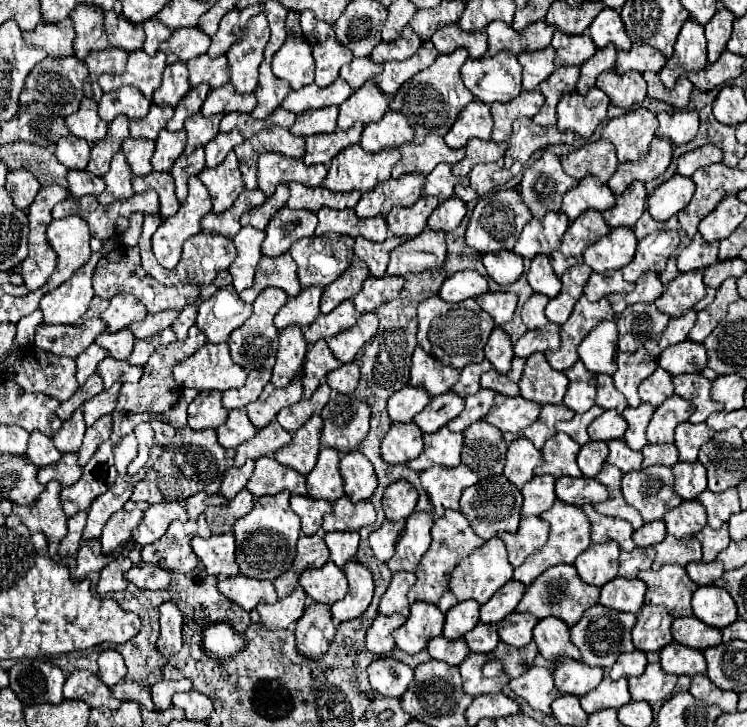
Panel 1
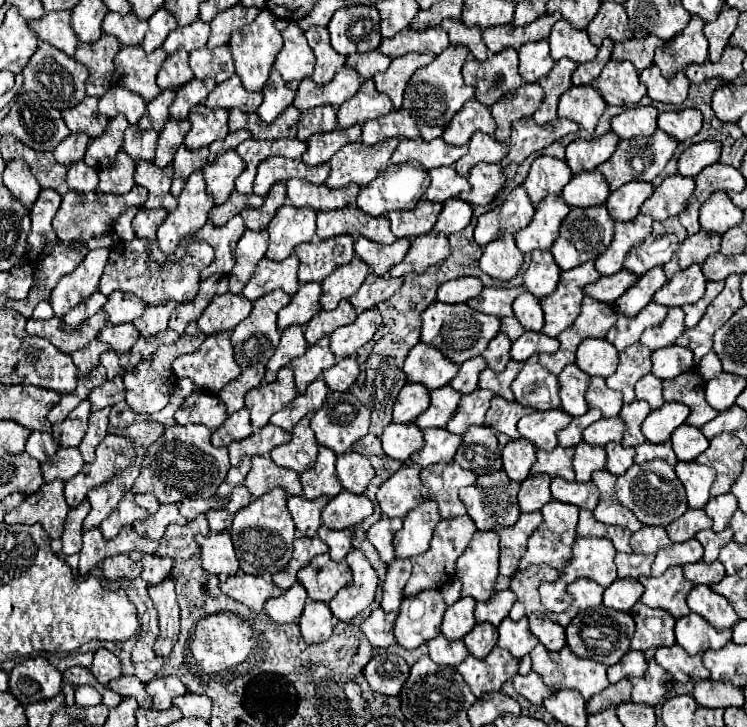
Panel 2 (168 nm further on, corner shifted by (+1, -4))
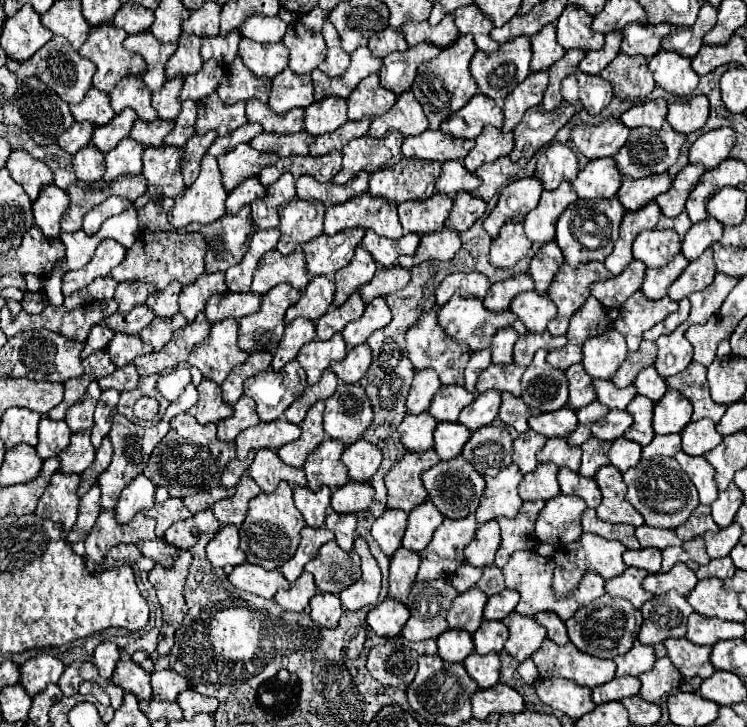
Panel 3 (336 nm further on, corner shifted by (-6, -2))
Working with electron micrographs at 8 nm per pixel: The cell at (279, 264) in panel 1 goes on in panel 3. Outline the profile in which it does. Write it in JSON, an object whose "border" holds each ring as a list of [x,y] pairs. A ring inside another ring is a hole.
{"border":[[[299,247],[291,255],[281,255],[277,249],[263,255],[257,271],[253,273],[251,291],[265,295],[279,283],[289,283],[299,291],[307,287],[309,273],[305,269],[305,255]]]}

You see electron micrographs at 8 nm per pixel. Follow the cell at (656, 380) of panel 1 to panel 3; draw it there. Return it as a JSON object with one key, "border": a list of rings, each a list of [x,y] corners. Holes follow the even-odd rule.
{"border":[[[645,367],[643,371],[639,371],[633,385],[637,387],[639,395],[643,395],[643,397],[647,397],[651,401],[659,401],[667,391],[665,381],[663,381],[663,377],[659,377],[655,367]]]}

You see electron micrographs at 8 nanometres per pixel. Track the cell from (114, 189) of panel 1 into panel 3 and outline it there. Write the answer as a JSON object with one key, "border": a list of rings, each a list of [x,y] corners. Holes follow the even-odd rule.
{"border":[[[123,139],[113,151],[105,155],[107,171],[103,175],[105,181],[113,181],[119,175],[137,175],[141,171],[141,157],[145,147],[135,139]]]}

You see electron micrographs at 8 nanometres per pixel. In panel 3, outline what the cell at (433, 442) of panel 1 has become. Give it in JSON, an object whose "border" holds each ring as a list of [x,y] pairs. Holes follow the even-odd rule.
{"border":[[[439,423],[435,429],[435,451],[441,461],[449,461],[457,457],[471,437],[471,429],[461,423]]]}

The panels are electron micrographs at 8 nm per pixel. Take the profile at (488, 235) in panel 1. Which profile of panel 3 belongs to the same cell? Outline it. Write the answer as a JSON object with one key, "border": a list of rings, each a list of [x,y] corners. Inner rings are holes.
{"border":[[[525,177],[519,181],[509,183],[499,197],[497,207],[489,213],[489,217],[485,219],[483,227],[485,231],[495,239],[499,235],[501,225],[511,219],[511,221],[519,221],[523,223],[525,215],[537,207],[539,197],[541,197],[543,185],[539,183],[537,177]]]}

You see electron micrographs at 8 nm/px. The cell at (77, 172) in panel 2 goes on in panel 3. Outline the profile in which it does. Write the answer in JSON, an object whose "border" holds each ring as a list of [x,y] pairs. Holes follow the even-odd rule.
{"border":[[[89,143],[83,151],[73,155],[73,169],[79,181],[97,181],[103,177],[103,153],[95,151],[95,145]]]}

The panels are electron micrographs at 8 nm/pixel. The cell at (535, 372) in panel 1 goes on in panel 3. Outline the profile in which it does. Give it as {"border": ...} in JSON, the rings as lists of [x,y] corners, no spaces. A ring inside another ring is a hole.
{"border":[[[539,349],[521,379],[521,399],[539,411],[555,411],[567,405],[567,377],[547,363],[547,351]]]}

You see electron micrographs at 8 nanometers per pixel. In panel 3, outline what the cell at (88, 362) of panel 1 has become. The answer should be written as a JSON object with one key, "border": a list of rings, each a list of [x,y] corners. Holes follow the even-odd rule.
{"border":[[[97,323],[97,325],[91,329],[91,333],[89,333],[87,341],[85,341],[85,349],[81,351],[81,359],[89,357],[89,355],[91,355],[93,351],[97,351],[97,349],[107,347],[107,343],[111,341],[113,335],[115,335],[115,333],[113,333],[109,327],[103,327],[103,323]]]}

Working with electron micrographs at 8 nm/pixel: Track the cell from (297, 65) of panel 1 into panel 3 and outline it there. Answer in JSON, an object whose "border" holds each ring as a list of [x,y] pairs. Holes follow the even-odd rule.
{"border":[[[299,21],[287,27],[283,43],[289,49],[289,67],[299,75],[311,73],[325,59],[327,53],[323,35],[307,29]]]}

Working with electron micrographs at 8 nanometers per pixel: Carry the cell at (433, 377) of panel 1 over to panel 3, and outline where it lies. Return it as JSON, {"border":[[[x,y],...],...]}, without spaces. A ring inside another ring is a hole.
{"border":[[[431,309],[421,315],[417,323],[413,323],[407,333],[407,349],[409,349],[409,359],[415,369],[435,369],[443,385],[455,385],[457,383],[457,373],[459,373],[459,385],[463,385],[463,369],[469,361],[471,349],[465,343],[459,343],[443,333],[443,329],[437,323],[437,313]]]}

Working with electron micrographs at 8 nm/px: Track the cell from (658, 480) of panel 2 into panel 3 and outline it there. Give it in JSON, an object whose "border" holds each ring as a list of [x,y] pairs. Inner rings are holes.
{"border":[[[653,457],[653,459],[641,459],[639,465],[633,467],[623,475],[627,483],[627,501],[637,507],[637,511],[643,515],[645,523],[651,527],[665,527],[675,529],[693,513],[693,509],[699,505],[697,489],[691,483],[689,475],[679,467],[679,463],[673,457]]]}

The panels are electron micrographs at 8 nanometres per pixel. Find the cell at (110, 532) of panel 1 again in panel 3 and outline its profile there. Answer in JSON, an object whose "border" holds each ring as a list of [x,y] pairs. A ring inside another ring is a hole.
{"border":[[[139,475],[133,479],[133,483],[129,483],[121,491],[121,497],[115,507],[117,521],[129,523],[135,513],[149,509],[153,503],[155,503],[155,485],[145,475]]]}

